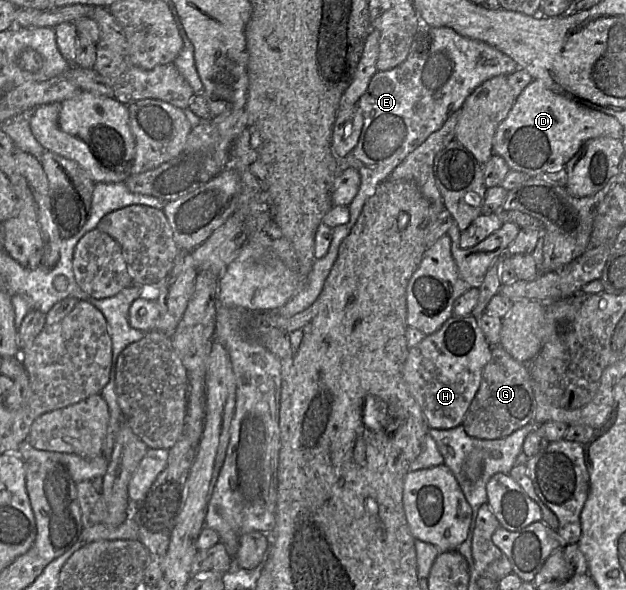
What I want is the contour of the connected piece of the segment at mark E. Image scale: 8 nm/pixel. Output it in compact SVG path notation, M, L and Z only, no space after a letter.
M426 27L426 30L428 41L419 41L419 30L406 60L390 70L378 70L358 100L357 107L364 118L360 137L356 147L340 158L343 169L356 169L361 178L359 191L348 206L350 219L332 228L332 242L327 254L315 260L306 278L300 278L300 290L283 307L271 311L292 317L311 306L322 292L337 259L340 244L349 235L364 204L374 195L377 186L391 177L394 169L410 152L460 110L478 86L495 76L508 76L519 69L511 57L485 42L461 36L448 27Z

